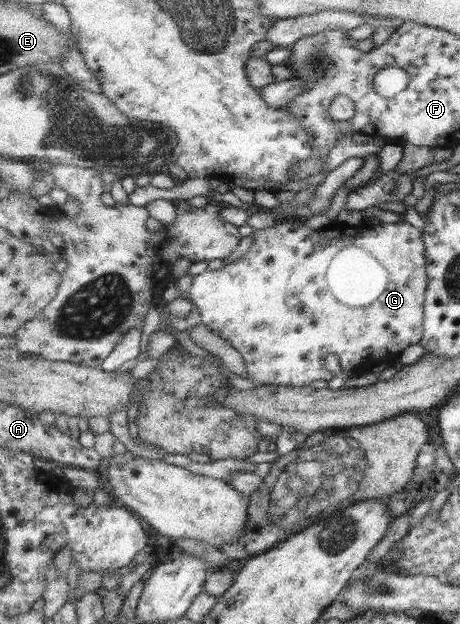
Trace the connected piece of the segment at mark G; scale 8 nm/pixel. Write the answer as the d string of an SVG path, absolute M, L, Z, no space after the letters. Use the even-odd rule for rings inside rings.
M287 221L277 227L254 230L252 235L253 243L249 248L249 251L238 260L235 260L231 264L223 265L221 269L217 270L205 270L202 273L193 277L192 285L190 287L189 296L191 302L195 305L195 308L199 311L201 316L201 322L209 330L215 332L215 334L223 337L229 343L231 343L243 356L249 369L248 380L256 383L261 382L261 385L283 385L283 386L307 386L311 384L313 380L331 380L333 378L333 372L330 372L325 368L325 358L329 354L335 354L343 372L349 374L353 368L357 368L359 364L366 363L373 367L376 364L383 362L396 361L396 358L409 346L421 342L424 337L424 320L425 320L425 304L426 294L428 293L428 265L426 258L425 240L423 239L422 230L411 226L405 222L397 224L379 224L373 226L373 228L353 228L353 234L351 234L351 228L347 228L347 232L339 232L341 240L345 238L345 242L349 240L349 244L341 244L341 252L335 250L335 242L337 242L337 232L335 230L320 229L310 230L305 226L304 222L300 221Z

